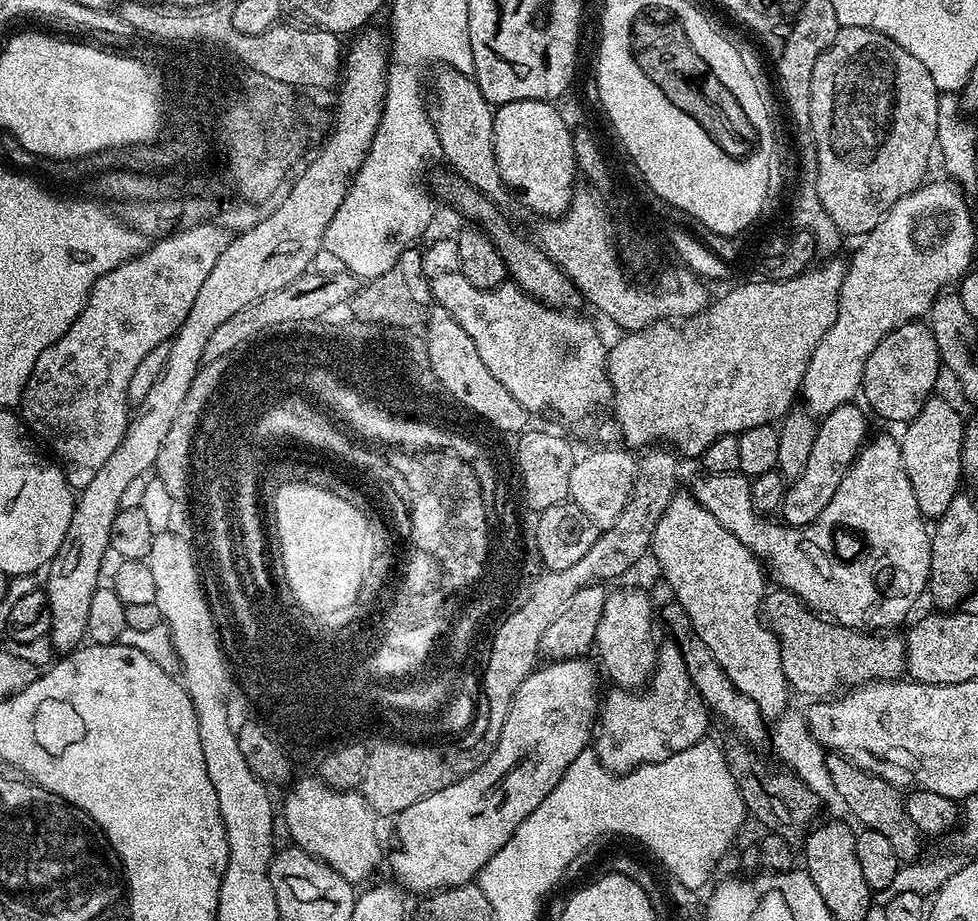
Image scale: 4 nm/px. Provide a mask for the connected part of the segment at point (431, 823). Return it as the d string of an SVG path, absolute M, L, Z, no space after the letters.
M584 658L557 660L545 663L545 668L540 666L533 670L526 682L518 686L514 702L510 702L506 722L502 726L502 738L492 745L490 758L486 758L474 774L466 774L462 782L454 782L454 786L446 786L446 790L438 790L438 794L430 794L430 798L422 798L414 802L414 806L406 806L406 810L395 817L396 849L392 852L392 872L396 875L395 883L405 893L431 894L441 888L475 881L486 862L490 862L490 858L510 842L514 830L518 830L542 798L558 786L570 762L589 747L598 720L598 696L596 700L596 680L586 661Z

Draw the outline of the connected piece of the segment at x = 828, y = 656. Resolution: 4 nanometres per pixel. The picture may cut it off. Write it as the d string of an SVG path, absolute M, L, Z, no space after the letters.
M776 586L773 589L773 592L771 589L764 593L762 615L772 633L776 635L776 640L780 643L782 670L788 679L789 689L796 691L797 688L802 695L812 696L808 698L828 698L845 686L859 686L870 680L899 680L905 675L906 646L903 635L884 634L881 635L884 637L879 640L876 637L879 635L847 628L813 612L808 605L800 601L799 596L787 592L784 588Z

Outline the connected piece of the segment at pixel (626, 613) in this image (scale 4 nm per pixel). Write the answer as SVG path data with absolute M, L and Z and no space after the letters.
M616 588L608 592L598 630L595 631L595 651L612 682L617 687L634 690L651 679L658 659L653 647L652 602L640 588Z

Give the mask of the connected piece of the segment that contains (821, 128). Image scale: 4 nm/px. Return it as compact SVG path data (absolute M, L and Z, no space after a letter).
M841 28L841 30L840 30L840 32L839 32L839 33L838 33L838 34L837 34L837 35L836 35L836 37L835 37L835 38L834 38L834 42L830 42L830 46L829 46L829 47L828 47L828 48L827 48L827 49L826 49L826 50L825 50L825 51L824 51L824 53L822 53L822 54L821 54L821 56L819 56L819 58L817 58L817 59L816 59L816 61L815 61L815 62L814 62L814 82L810 82L810 122L811 122L811 123L812 123L812 127L811 127L811 129L810 129L810 138L811 138L811 140L812 140L812 141L814 141L814 142L815 142L815 144L816 144L816 161L817 161L817 162L818 162L818 170L817 170L817 171L816 171L816 185L817 185L817 186L818 186L818 198L822 198L822 206L826 206L826 214L830 214L830 219L832 219L832 220L833 220L833 222L834 222L834 226L838 226L838 230L839 230L839 231L840 231L840 232L841 232L841 234L843 234L843 235L844 235L844 236L845 236L845 237L848 237L848 236L856 236L856 237L855 237L855 238L863 238L863 237L865 237L865 236L867 236L867 235L868 235L868 233L870 233L870 232L872 232L872 231L873 231L873 230L874 230L874 226L878 226L878 222L882 222L882 218L883 218L883 217L884 217L884 216L885 216L885 215L886 215L886 213L888 213L888 211L889 211L889 210L890 210L890 206L894 206L894 202L898 202L898 198L899 198L899 197L900 197L900 196L905 196L905 195L906 195L906 194L910 194L910 193L911 193L911 192L912 192L912 191L914 191L914 190L915 190L915 189L916 189L916 188L918 188L918 187L920 187L920 185L921 185L921 184L923 184L923 183L925 183L925 180L926 180L926 177L927 177L927 176L928 176L928 175L929 175L929 173L928 173L928 174L927 174L927 172L928 172L928 163L930 163L930 162L931 162L931 160L932 160L932 152L933 152L933 156L934 156L934 149L935 149L935 148L936 148L936 135L937 135L937 134L938 134L938 102L939 102L939 101L940 101L940 98L941 98L941 95L942 95L942 93L941 93L941 91L940 91L940 89L938 89L938 88L936 88L936 87L935 87L935 86L934 86L934 78L930 78L930 70L926 70L926 66L922 66L922 62L918 62L918 58L914 58L914 54L910 54L910 50L902 50L902 46L898 46L898 42L894 42L894 41L893 41L893 40L891 40L891 39L890 39L890 38L886 38L886 34L882 34L882 33L881 33L881 32L875 32L875 31L874 31L874 30L870 30L870 29L869 29L869 28Z

